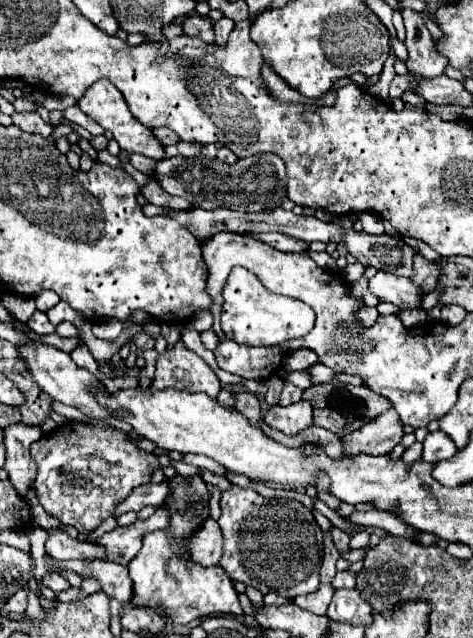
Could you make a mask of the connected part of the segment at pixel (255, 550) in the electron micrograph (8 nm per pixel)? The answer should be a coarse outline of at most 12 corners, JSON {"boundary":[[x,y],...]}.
{"boundary":[[222,491],[220,567],[264,595],[318,591],[324,535],[296,499]]}

